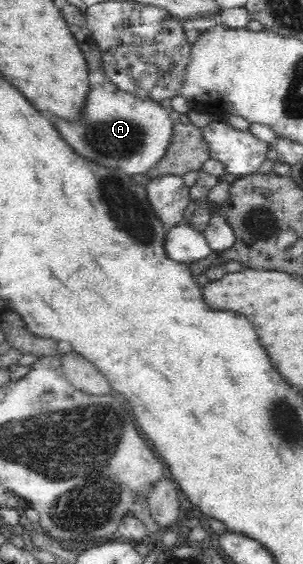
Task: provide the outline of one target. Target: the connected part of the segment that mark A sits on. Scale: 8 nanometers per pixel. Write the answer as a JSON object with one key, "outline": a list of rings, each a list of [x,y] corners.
{"outline":[[[111,81],[91,86],[84,106],[84,118],[68,122],[52,118],[66,143],[78,154],[110,168],[122,169],[132,175],[146,173],[160,163],[167,154],[176,117],[157,102],[140,100],[122,92]]]}

